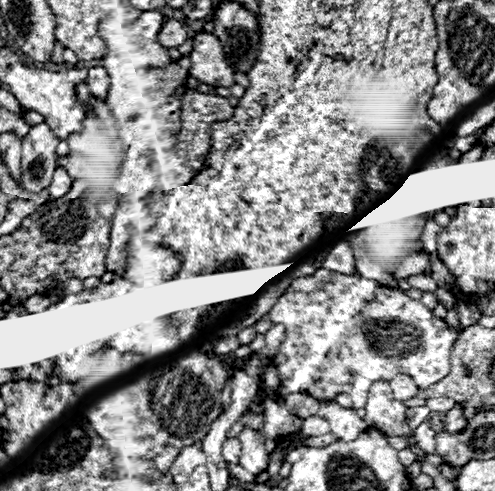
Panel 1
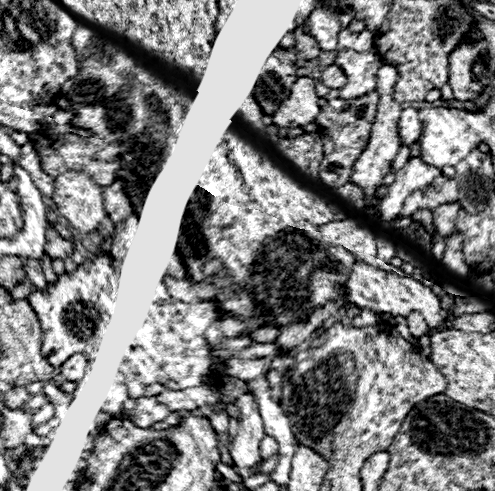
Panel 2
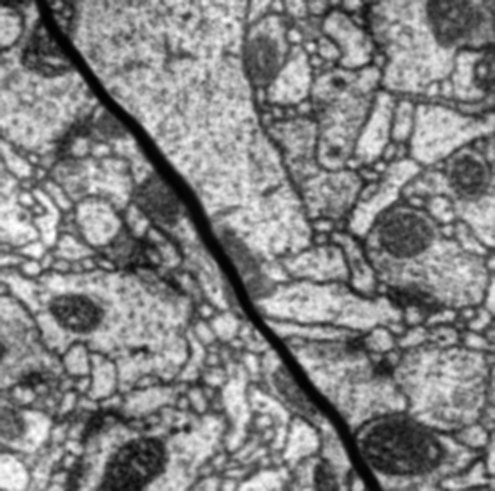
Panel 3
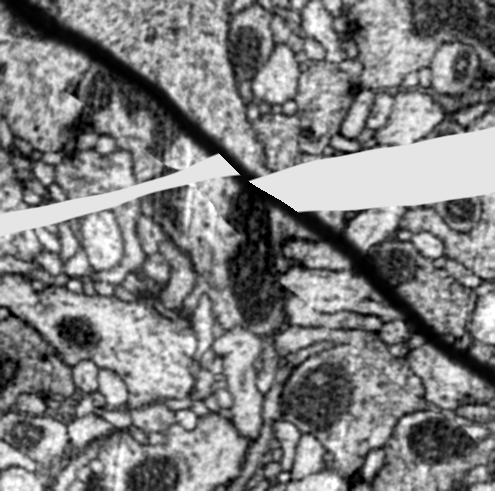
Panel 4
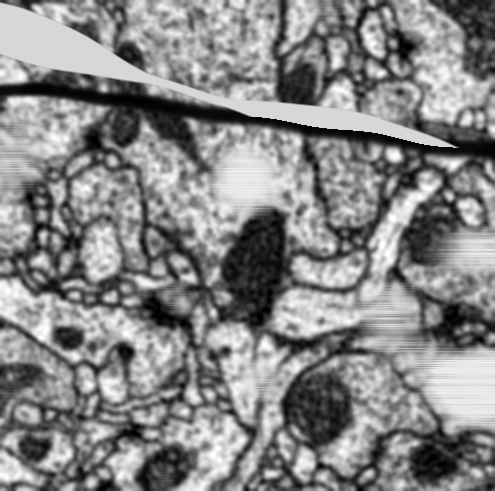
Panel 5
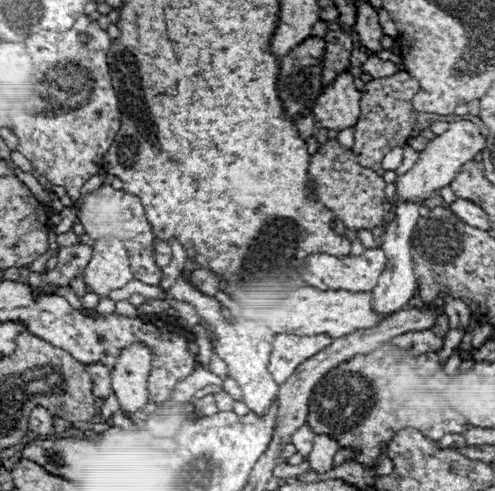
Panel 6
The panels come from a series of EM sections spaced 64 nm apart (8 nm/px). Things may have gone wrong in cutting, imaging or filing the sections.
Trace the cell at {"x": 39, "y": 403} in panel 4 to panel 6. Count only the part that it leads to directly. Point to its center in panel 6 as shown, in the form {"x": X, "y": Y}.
{"x": 42, "y": 421}

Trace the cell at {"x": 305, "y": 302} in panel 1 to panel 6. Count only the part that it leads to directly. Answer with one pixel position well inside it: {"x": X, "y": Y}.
{"x": 88, "y": 340}

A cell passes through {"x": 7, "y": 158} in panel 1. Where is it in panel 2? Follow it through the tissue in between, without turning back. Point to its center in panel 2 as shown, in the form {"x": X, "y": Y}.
{"x": 449, "y": 133}

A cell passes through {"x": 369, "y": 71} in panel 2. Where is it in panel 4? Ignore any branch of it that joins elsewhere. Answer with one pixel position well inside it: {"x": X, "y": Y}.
{"x": 318, "y": 25}

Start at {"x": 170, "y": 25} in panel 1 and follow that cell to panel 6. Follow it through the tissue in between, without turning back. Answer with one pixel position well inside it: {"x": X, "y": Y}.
{"x": 376, "y": 67}

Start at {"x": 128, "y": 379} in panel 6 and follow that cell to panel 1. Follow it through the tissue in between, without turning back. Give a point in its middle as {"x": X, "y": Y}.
{"x": 385, "y": 414}

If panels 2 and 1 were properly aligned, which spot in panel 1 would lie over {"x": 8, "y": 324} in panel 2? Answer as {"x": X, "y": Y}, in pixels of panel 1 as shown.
{"x": 487, "y": 346}

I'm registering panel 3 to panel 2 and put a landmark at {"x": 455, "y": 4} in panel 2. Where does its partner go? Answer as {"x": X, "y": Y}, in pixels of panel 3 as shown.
{"x": 458, "y": 1}

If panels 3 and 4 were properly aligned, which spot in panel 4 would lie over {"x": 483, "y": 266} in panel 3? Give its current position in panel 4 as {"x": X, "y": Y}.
{"x": 473, "y": 294}

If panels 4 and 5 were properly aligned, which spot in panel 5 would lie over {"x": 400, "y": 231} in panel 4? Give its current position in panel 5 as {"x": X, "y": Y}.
{"x": 446, "y": 193}

